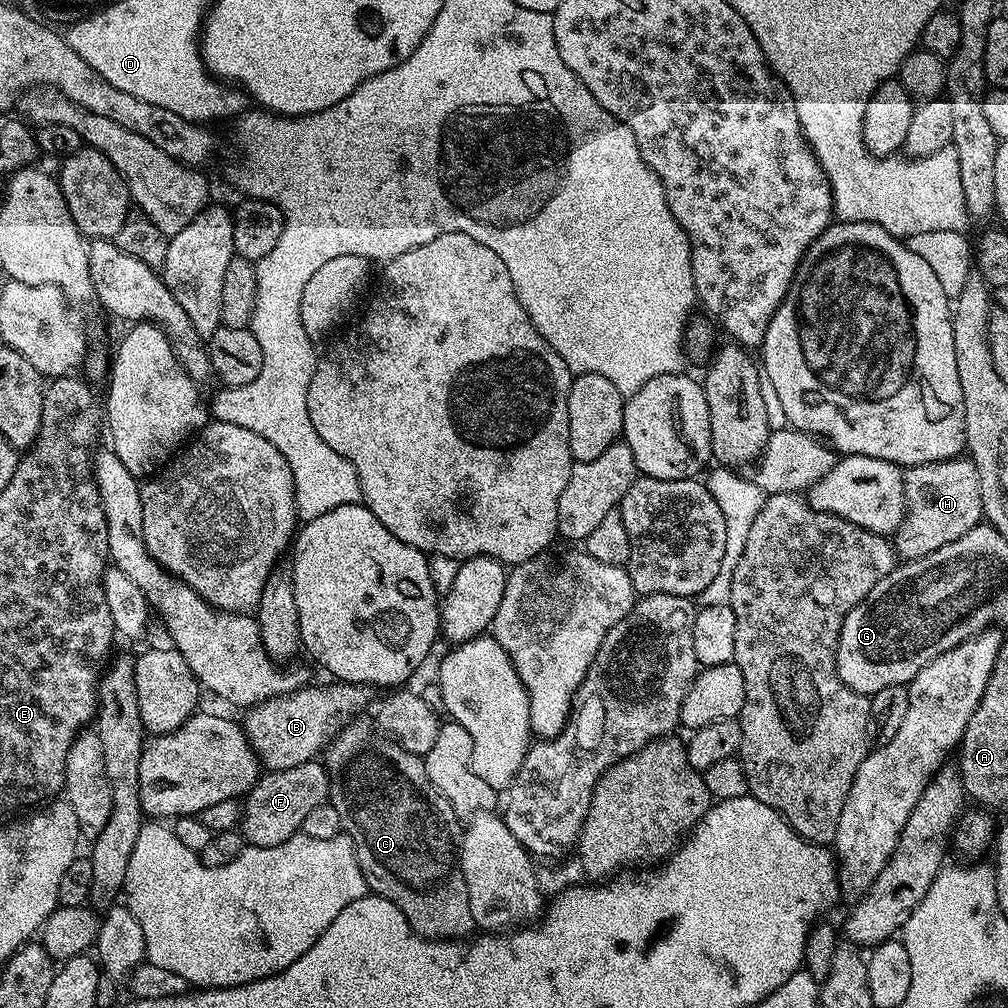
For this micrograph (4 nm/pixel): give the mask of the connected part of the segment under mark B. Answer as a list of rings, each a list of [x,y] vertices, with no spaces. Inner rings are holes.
[[[332,682],[329,688],[305,686],[288,696],[275,696],[253,704],[243,713],[242,727],[261,765],[269,772],[290,770],[302,762],[317,759],[327,743],[338,735],[372,700],[373,689],[366,684]]]

